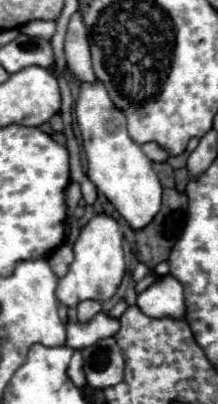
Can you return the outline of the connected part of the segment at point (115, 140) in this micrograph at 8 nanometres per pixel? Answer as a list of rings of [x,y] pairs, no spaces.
[[[102,82],[80,86],[76,120],[88,156],[88,178],[134,230],[146,228],[160,210],[162,186],[156,172],[152,170],[152,162],[140,150],[140,144],[132,142],[132,138],[128,136],[126,118],[112,106],[112,100],[108,98]]]

